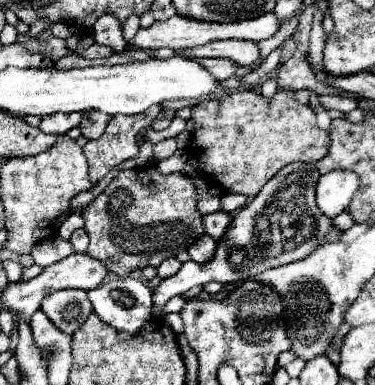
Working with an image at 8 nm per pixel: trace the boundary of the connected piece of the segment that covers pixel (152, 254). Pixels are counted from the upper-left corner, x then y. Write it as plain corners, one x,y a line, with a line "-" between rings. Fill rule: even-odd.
157,166
119,172
83,212
91,240
87,254
105,260
109,272
121,278
147,266
157,268
163,258
187,250
205,234
197,202
195,182
183,172
161,174

